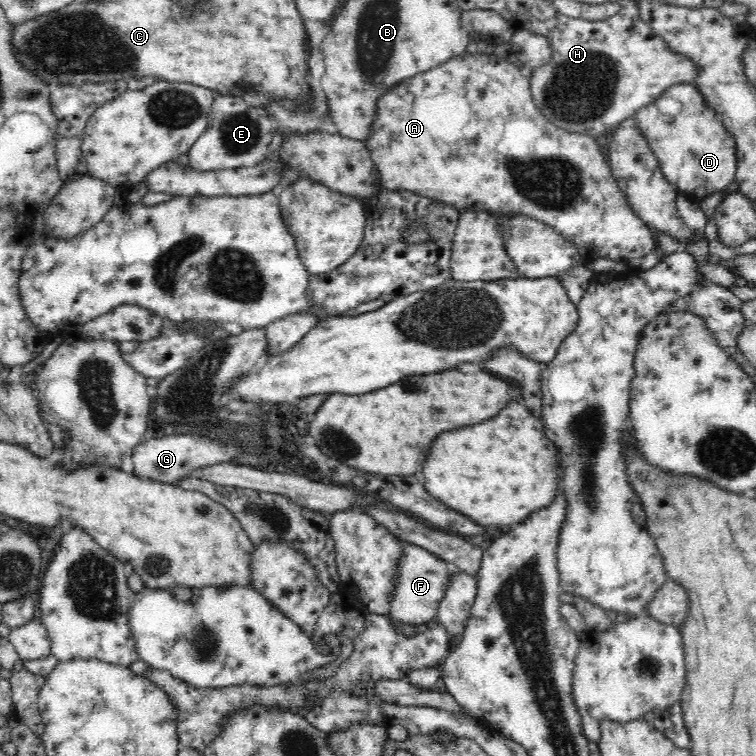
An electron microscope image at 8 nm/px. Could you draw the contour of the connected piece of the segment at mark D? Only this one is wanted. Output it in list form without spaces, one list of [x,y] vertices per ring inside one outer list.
[[[693,83],[675,84],[669,86],[662,94],[662,98],[674,98],[682,103],[681,111],[677,114],[663,114],[658,106],[651,102],[638,110],[633,116],[637,127],[648,141],[652,152],[658,159],[665,179],[677,189],[678,193],[685,194],[692,201],[701,202],[708,195],[721,192],[735,181],[737,171],[737,146],[734,137],[728,134],[725,126],[717,117],[715,110],[707,105],[700,90]]]

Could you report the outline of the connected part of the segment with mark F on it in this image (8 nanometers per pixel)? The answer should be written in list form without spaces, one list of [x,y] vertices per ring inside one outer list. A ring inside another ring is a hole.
[[[404,545],[390,602],[390,618],[416,627],[436,618],[440,602],[452,582],[452,574],[453,567],[434,553],[416,545]]]

